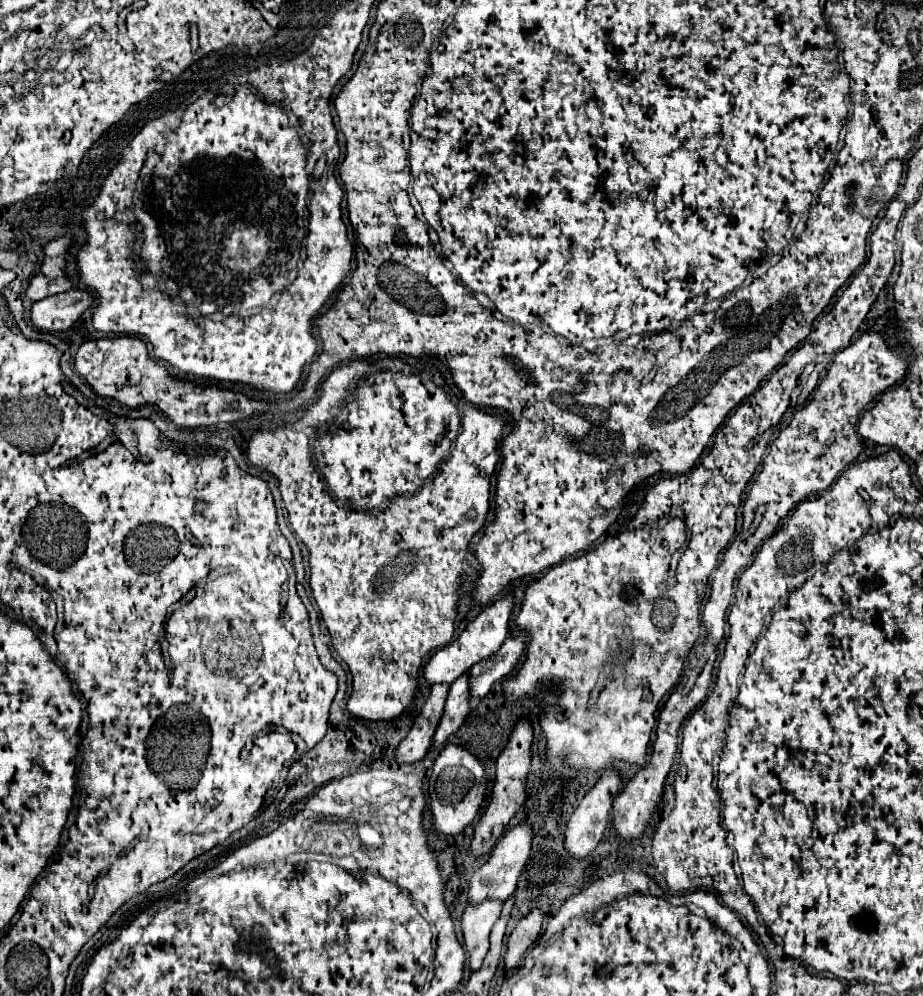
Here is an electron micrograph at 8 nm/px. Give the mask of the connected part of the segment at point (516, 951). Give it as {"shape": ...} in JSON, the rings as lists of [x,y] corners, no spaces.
{"shape":[[[532,909],[530,915],[526,915],[516,925],[512,935],[508,937],[508,949],[506,949],[506,955],[504,955],[504,967],[506,969],[514,969],[514,967],[520,965],[526,951],[538,941],[542,921],[544,921],[544,911],[542,909]]]}

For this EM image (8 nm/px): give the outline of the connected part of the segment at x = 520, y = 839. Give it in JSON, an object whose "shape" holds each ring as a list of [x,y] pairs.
{"shape":[[[522,823],[516,825],[514,829],[506,831],[500,841],[494,845],[492,857],[474,873],[474,877],[470,879],[470,903],[480,903],[484,899],[500,899],[504,901],[506,897],[510,897],[516,891],[518,879],[530,859],[530,849],[532,849],[532,839],[534,839],[534,831],[532,831],[532,823]]]}

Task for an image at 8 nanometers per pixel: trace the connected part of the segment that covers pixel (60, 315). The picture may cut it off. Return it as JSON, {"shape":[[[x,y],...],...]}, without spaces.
{"shape":[[[70,289],[70,291],[36,301],[32,305],[30,319],[32,319],[32,325],[36,329],[66,331],[92,305],[94,305],[94,291]]]}

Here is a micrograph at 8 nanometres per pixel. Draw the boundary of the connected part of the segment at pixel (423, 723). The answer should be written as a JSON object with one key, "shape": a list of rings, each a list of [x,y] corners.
{"shape":[[[448,683],[432,685],[430,697],[426,699],[422,711],[414,719],[414,727],[410,729],[408,737],[400,743],[396,751],[398,763],[414,763],[426,757],[432,747],[432,735],[436,733],[438,719],[444,713],[444,699],[448,697]]]}

